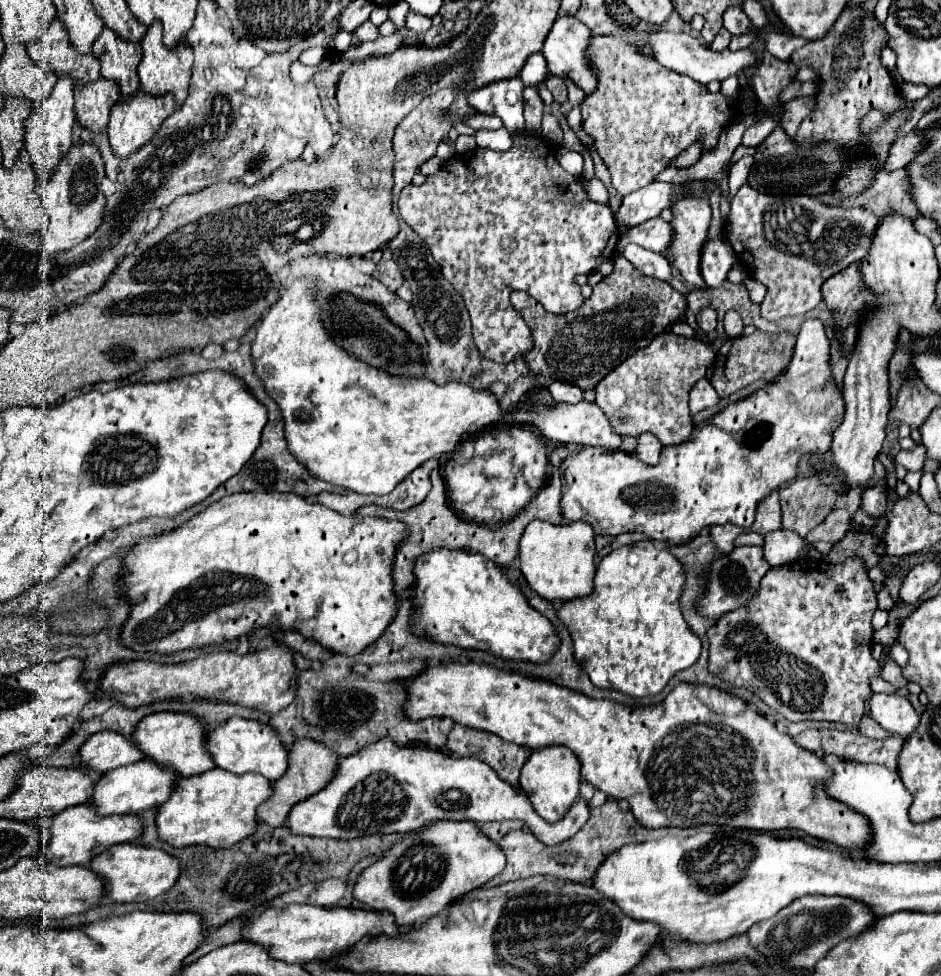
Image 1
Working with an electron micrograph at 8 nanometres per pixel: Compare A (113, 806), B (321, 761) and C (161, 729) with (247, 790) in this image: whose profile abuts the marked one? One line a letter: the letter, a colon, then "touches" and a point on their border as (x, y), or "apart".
A: touches (169, 793)
B: touches (262, 802)
C: touches (197, 774)

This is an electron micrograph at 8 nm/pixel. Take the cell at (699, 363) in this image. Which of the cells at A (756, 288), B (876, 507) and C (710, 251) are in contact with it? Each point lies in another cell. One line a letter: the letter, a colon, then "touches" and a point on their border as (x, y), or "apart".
A: apart
B: apart
C: apart

